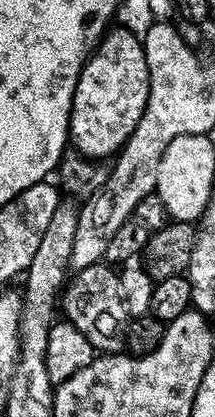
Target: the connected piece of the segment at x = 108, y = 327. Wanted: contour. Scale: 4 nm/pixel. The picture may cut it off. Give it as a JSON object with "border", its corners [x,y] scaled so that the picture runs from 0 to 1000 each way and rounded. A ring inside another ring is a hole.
{"border":[[[456,628],[353,645],[298,683],[274,729],[293,748],[302,739],[298,765],[353,782],[367,801],[386,801],[456,847],[563,849],[586,842],[609,760],[577,731],[553,659],[502,631]]]}

